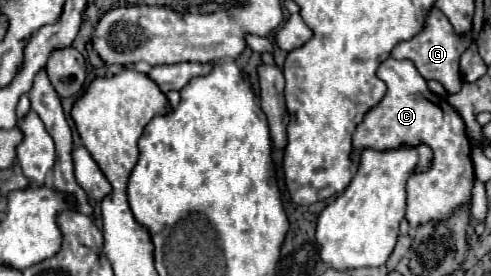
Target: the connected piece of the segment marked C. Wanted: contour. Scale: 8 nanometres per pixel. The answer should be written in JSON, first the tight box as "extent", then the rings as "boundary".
{"extent":[351,57,475,227],"boundary":[[[389,57],[381,63],[377,75],[387,83],[387,93],[375,107],[365,113],[363,121],[357,125],[353,135],[351,161],[359,163],[359,155],[365,149],[387,151],[399,147],[419,147],[421,143],[429,145],[433,151],[429,169],[413,173],[407,181],[405,219],[411,227],[417,227],[419,223],[427,221],[445,219],[471,199],[471,187],[475,181],[471,163],[471,143],[465,133],[463,117],[445,99],[431,93],[427,81],[419,75],[411,59],[397,61]]]}

